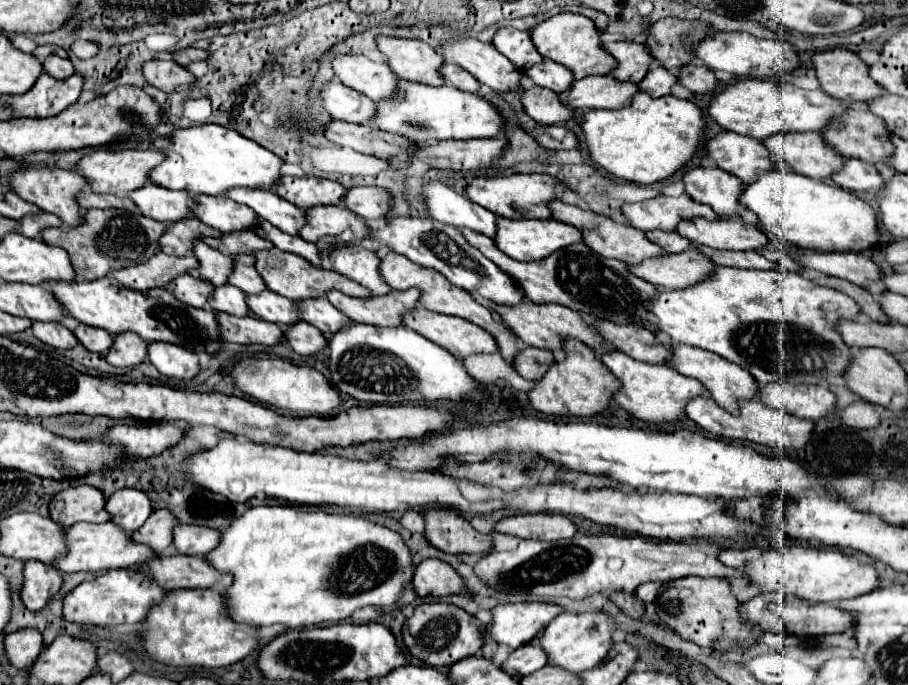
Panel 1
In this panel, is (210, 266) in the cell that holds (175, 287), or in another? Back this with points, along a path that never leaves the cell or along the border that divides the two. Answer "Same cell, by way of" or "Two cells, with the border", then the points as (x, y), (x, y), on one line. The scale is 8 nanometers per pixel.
Two cells, with the border (189, 273), (191, 276), (199, 278), (199, 280), (206, 280), (207, 282), (212, 282), (216, 287)

